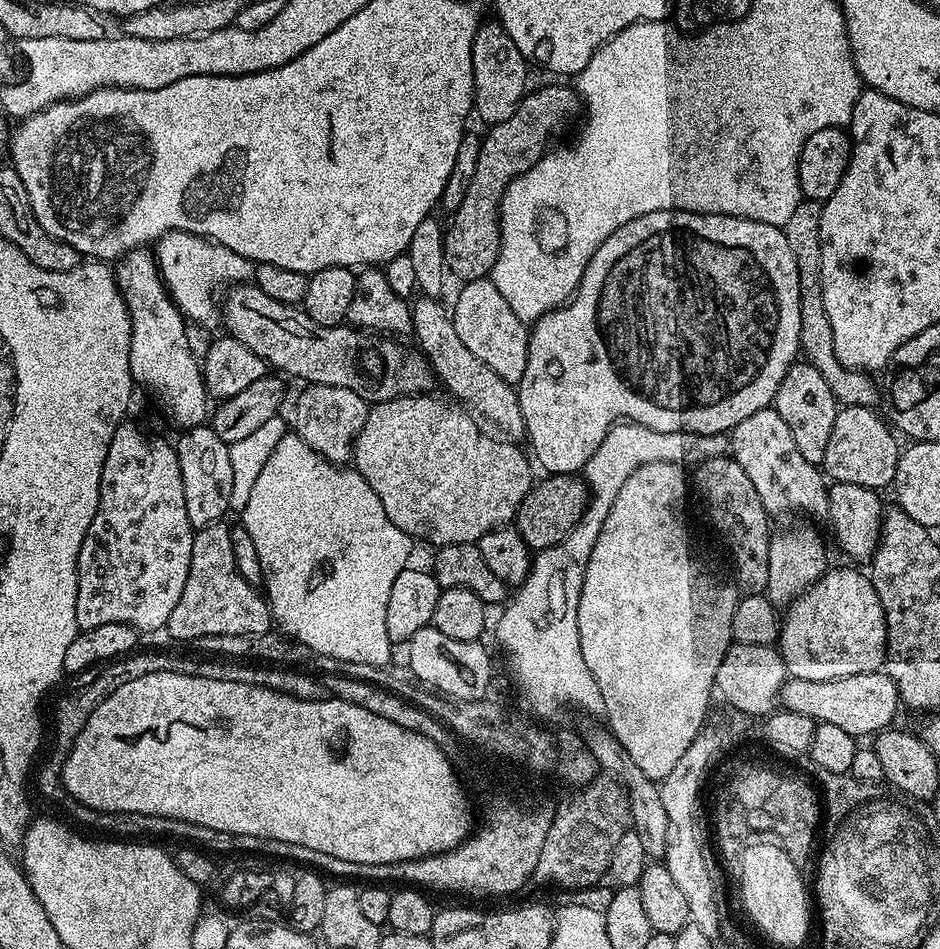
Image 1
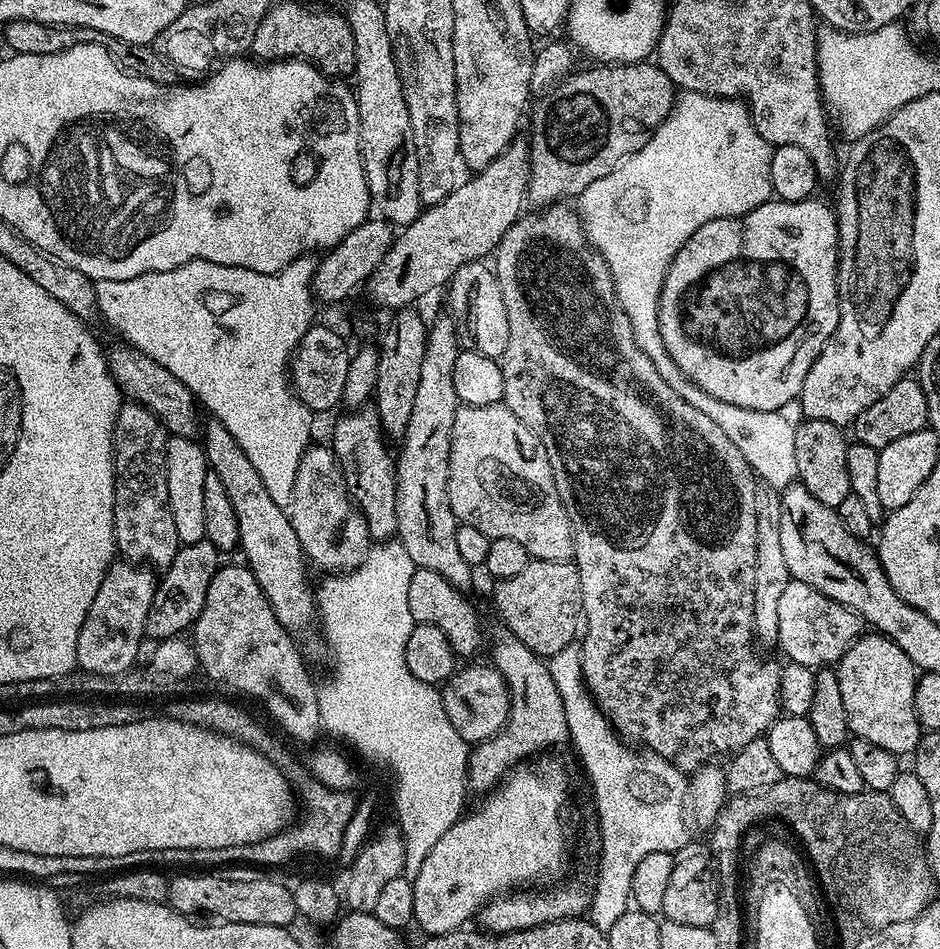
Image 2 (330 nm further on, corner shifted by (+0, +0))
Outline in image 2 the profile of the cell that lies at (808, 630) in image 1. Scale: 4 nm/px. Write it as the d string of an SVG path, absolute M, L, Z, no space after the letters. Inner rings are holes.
M878 634L868 635L861 635L852 644L835 669L842 690L842 706L846 706L848 727L852 736L861 736L866 742L874 742L874 746L882 746L882 750L890 750L897 758L904 758L907 752L908 755L915 753L922 735L922 725L916 717L918 669L893 640Z

